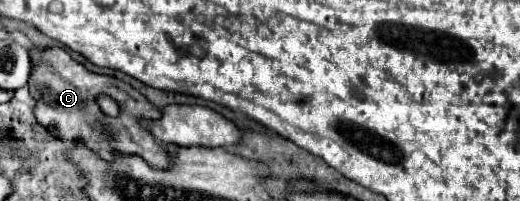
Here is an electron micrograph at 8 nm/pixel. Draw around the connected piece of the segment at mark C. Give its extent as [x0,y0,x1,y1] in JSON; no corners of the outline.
[30,49,168,167]

